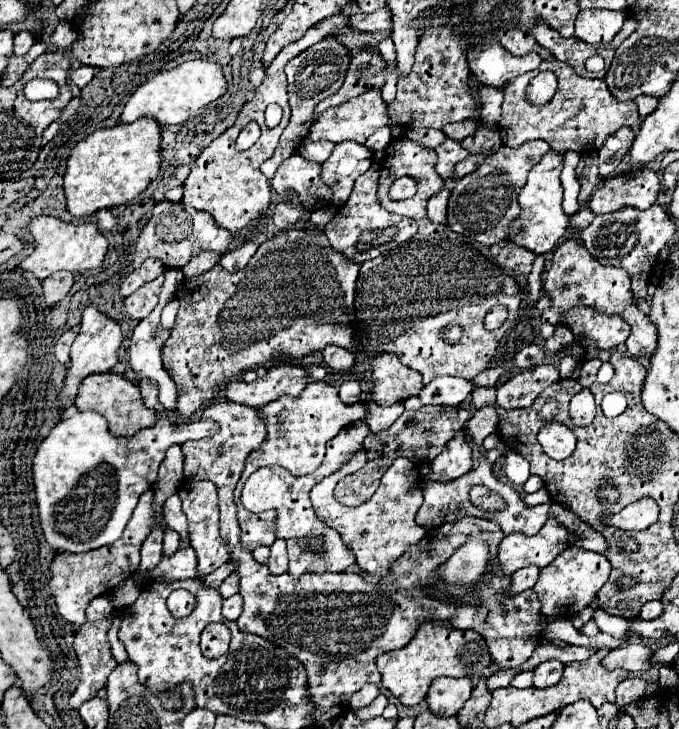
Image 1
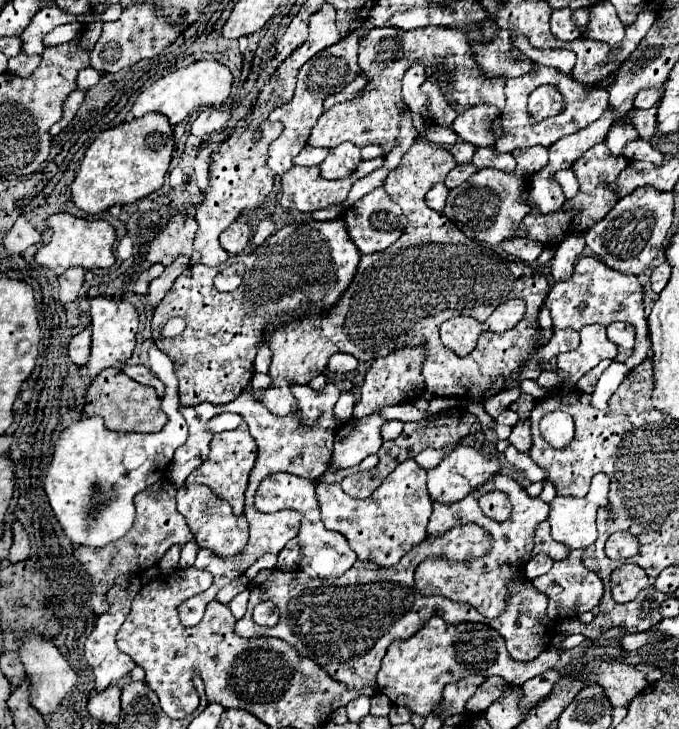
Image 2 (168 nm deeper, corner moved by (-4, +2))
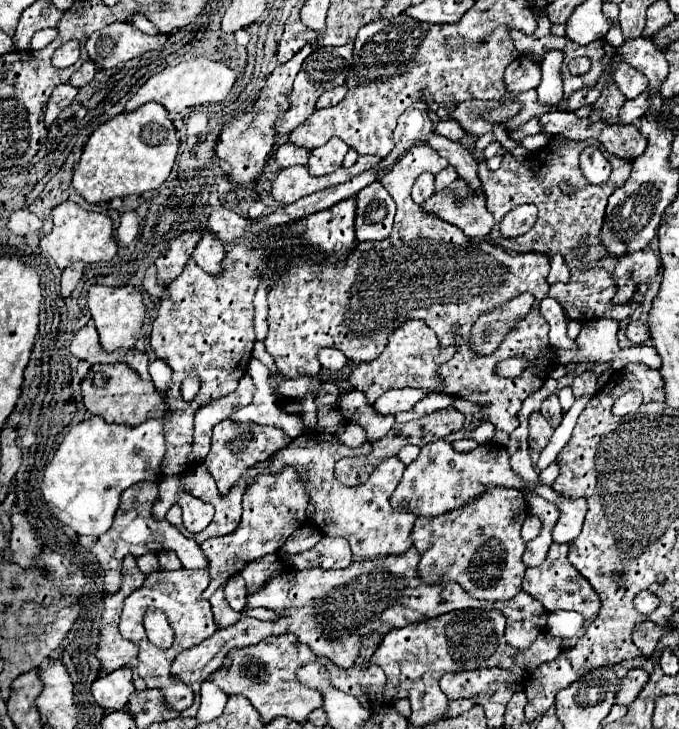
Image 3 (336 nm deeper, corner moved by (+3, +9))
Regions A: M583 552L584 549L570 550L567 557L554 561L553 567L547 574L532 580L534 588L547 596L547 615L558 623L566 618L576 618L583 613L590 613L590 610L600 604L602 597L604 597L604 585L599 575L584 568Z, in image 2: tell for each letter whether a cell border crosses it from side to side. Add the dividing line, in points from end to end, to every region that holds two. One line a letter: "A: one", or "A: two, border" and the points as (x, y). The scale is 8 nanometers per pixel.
A: one

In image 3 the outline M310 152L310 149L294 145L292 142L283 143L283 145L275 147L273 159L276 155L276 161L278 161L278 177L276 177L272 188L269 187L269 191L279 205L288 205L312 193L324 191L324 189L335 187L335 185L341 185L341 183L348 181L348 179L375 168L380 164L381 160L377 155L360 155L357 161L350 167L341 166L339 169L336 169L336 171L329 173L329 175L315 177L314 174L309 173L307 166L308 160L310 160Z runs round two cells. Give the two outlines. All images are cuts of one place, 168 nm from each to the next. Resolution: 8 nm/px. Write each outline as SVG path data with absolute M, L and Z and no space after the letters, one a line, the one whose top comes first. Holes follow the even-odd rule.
M292 142L283 143L274 149L273 159L276 155L278 169L292 167L293 165L307 166L310 160L310 149L292 144Z
M360 155L352 166L341 166L329 175L318 177L309 173L308 166L293 165L278 169L278 177L276 177L272 188L269 187L269 191L279 205L288 205L312 193L341 185L348 179L375 168L380 164L380 160L381 158L377 155Z

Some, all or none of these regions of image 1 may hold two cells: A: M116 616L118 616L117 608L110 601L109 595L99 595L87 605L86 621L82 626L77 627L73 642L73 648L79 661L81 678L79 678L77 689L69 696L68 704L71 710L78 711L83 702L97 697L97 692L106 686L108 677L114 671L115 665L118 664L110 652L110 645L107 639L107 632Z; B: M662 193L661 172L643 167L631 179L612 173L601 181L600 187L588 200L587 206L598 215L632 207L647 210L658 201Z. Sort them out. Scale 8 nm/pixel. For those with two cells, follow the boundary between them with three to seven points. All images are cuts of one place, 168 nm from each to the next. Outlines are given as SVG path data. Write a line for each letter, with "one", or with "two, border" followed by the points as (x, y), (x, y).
A: one
B: one

